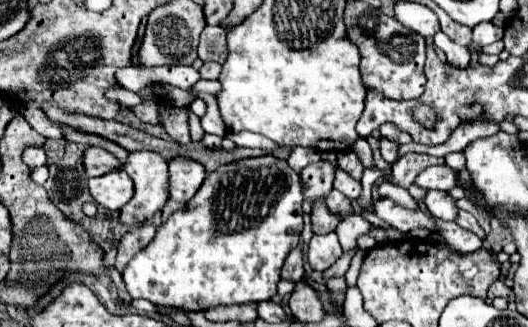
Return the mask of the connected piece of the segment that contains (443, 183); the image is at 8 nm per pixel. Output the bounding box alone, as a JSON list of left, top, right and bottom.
[414,164,456,190]

